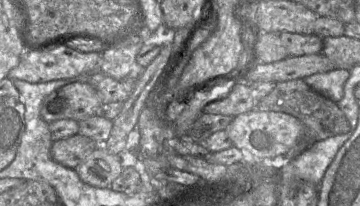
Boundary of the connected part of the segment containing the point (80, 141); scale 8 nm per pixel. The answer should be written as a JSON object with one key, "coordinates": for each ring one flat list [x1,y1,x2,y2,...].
{"coordinates":[[78,133,54,141,50,153,57,163,75,169,90,156,96,147,92,139]]}

